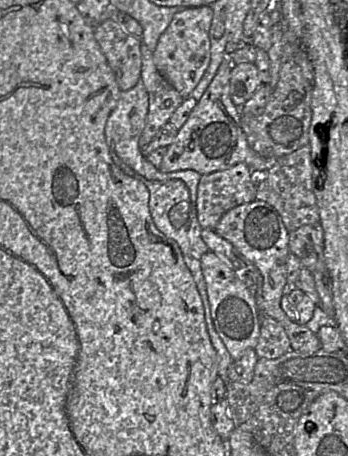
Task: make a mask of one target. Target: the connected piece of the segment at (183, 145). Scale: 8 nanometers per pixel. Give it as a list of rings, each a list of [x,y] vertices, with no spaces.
[[[229,57],[221,63],[212,81],[206,88],[201,98],[189,114],[188,119],[178,130],[174,141],[167,146],[158,169],[161,172],[174,172],[180,170],[193,170],[201,175],[209,174],[215,171],[229,169],[238,163],[246,164],[250,170],[268,171],[272,168],[278,158],[264,157],[254,151],[248,144],[246,136],[240,125],[240,111],[234,105],[229,95],[229,77],[232,63]]]

